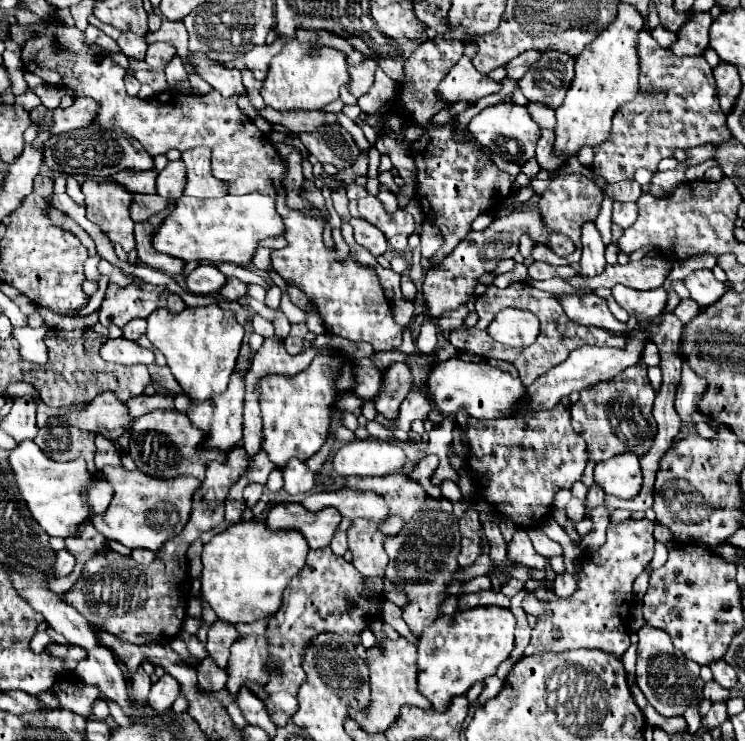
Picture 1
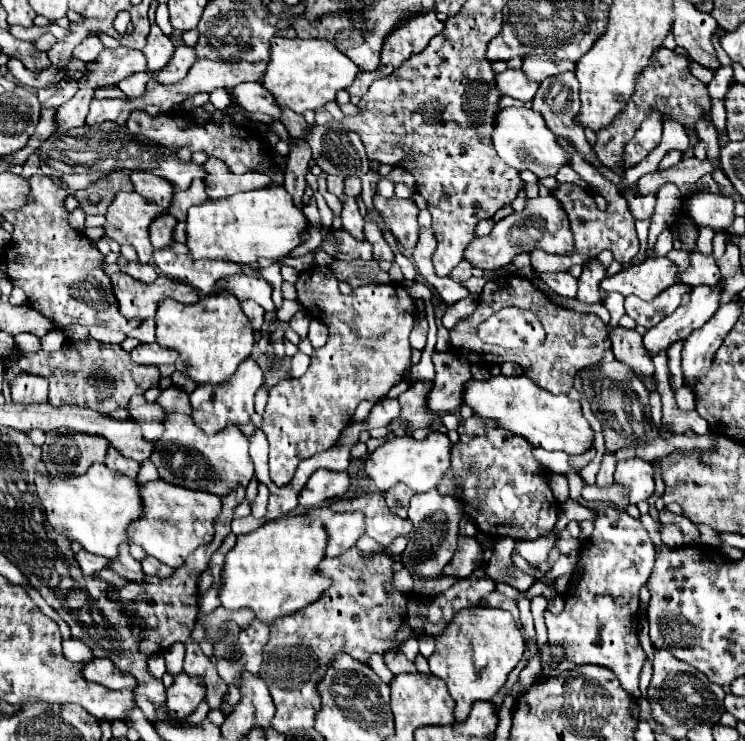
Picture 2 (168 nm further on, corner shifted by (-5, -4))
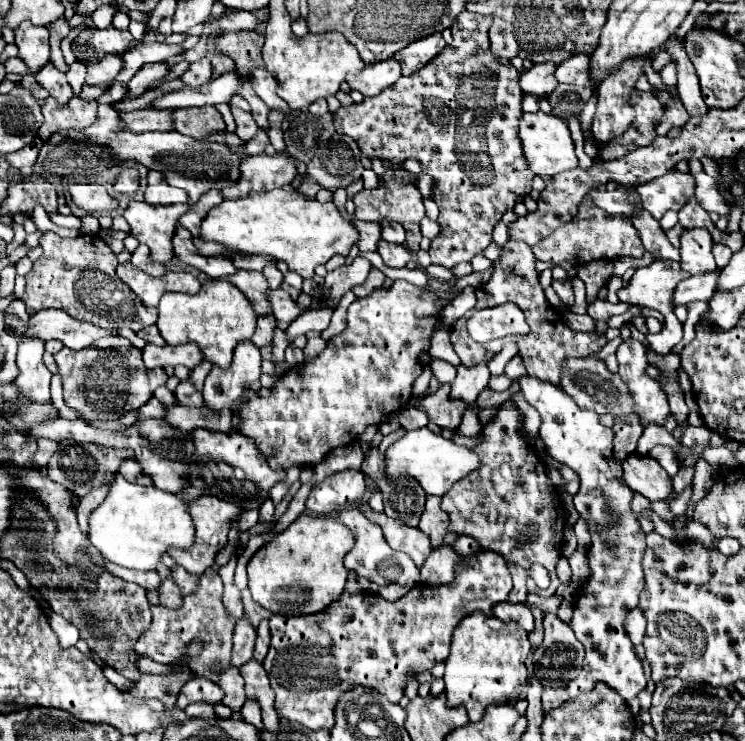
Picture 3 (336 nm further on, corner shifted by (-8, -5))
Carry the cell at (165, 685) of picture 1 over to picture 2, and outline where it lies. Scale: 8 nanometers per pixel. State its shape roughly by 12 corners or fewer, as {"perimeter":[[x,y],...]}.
{"perimeter":[[185,671],[167,689],[167,709],[185,719],[205,699],[205,683]]}

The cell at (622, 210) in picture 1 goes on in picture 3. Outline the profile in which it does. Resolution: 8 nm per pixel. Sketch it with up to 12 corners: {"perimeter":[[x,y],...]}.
{"perimeter":[[668,172],[636,188],[660,220],[694,194],[692,174]]}

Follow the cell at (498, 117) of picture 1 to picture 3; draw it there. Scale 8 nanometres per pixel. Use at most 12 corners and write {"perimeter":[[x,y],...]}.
{"perimeter":[[522,114],[528,168],[546,180],[578,166],[566,122]]}

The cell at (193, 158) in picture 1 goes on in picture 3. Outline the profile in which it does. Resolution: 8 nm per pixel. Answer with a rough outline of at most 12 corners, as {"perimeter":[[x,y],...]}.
{"perimeter":[[286,152],[250,156],[224,198],[290,184],[296,166]]}

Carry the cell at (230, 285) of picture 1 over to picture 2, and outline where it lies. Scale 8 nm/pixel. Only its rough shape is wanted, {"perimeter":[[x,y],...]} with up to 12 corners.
{"perimeter":[[243,301],[245,315],[251,319],[255,333],[263,327],[263,307]]}

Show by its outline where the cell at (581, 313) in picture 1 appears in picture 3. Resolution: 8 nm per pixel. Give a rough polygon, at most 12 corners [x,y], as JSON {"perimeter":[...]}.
{"perimeter":[[618,346],[618,374],[634,394],[640,422],[670,412],[662,386],[646,374],[648,348]]}

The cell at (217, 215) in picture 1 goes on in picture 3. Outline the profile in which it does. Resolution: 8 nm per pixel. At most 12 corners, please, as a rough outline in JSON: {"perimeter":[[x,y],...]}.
{"perimeter":[[224,200],[200,240],[268,254],[302,278],[358,240],[332,202]]}

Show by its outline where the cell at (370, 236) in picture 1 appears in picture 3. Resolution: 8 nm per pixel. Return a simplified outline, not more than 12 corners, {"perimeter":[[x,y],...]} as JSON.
{"perimeter":[[380,240],[384,264],[404,268],[410,250],[402,244]]}

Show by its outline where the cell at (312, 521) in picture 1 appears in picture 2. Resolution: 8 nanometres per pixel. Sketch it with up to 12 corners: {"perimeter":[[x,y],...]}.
{"perimeter":[[329,507],[305,513],[321,519],[329,533],[327,557],[355,547],[365,535],[365,515]]}

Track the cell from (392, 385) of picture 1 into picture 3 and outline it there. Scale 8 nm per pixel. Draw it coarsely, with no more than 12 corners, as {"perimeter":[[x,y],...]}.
{"perimeter":[[448,384],[434,394],[412,398],[442,430],[460,424],[464,404],[448,396]]}

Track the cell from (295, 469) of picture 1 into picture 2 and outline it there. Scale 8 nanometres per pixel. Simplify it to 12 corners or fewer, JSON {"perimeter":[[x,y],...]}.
{"perimeter":[[317,469],[299,493],[313,509],[349,491],[347,471]]}

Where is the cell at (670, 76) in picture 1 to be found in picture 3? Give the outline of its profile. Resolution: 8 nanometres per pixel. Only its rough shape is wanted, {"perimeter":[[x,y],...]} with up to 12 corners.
{"perimeter":[[646,58],[626,60],[600,84],[592,124],[604,146],[622,136],[632,120],[628,102]]}

